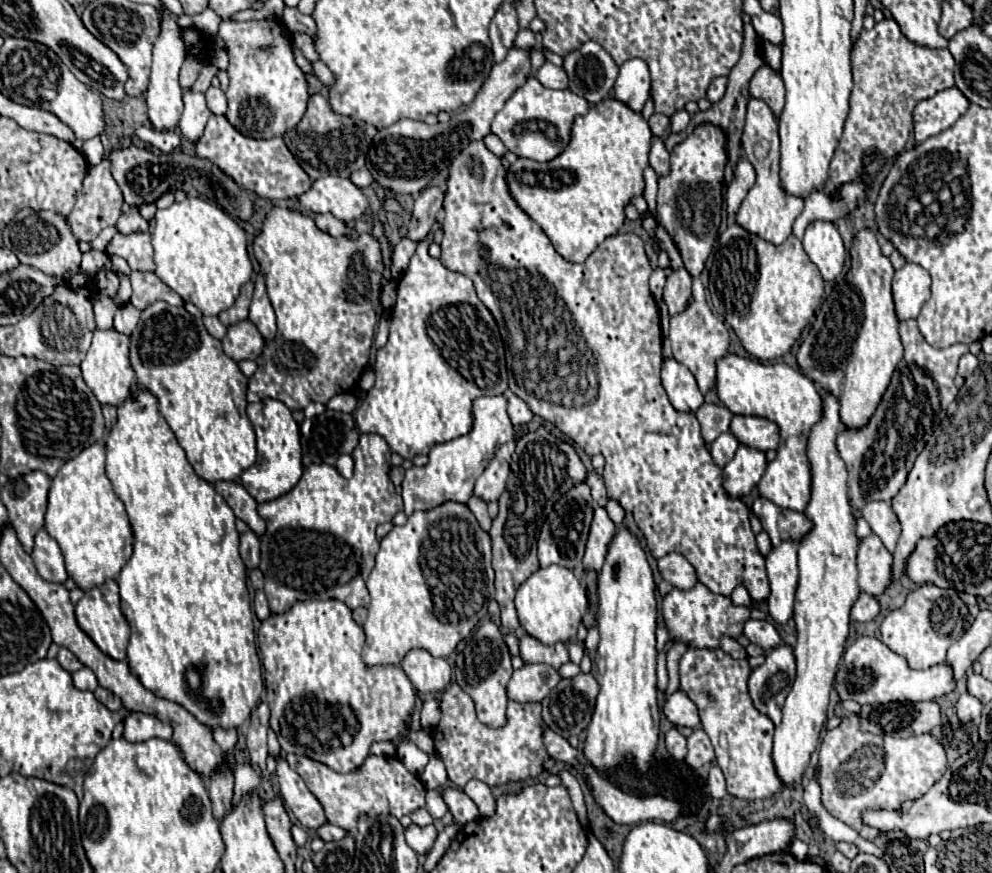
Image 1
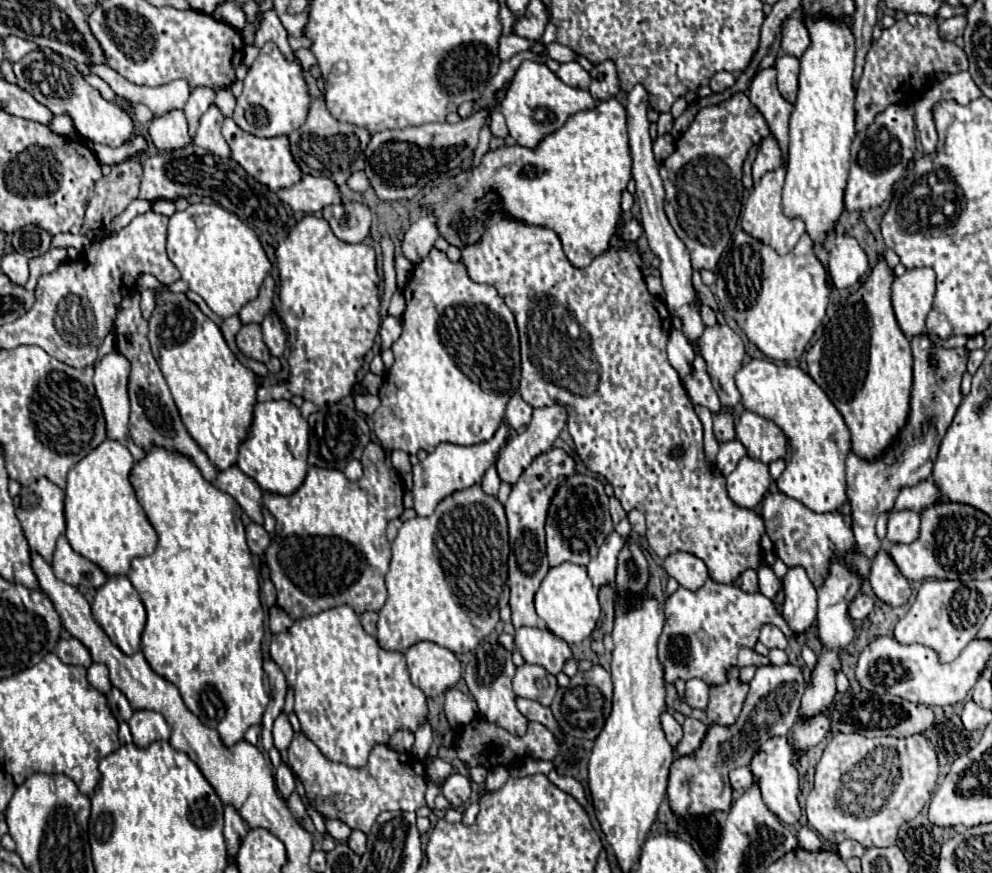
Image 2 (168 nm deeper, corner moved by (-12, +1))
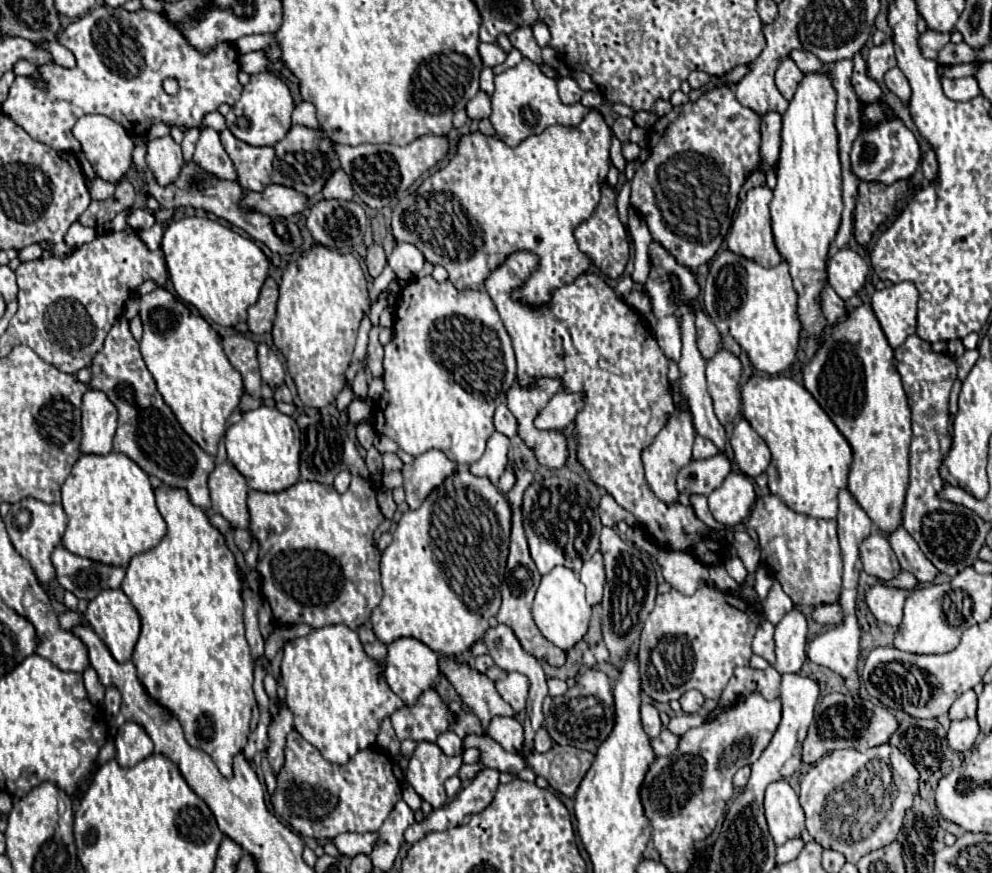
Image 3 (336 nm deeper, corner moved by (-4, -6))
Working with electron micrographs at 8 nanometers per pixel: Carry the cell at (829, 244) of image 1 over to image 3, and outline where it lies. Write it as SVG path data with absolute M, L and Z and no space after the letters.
M851 249L837 251L827 263L829 285L841 299L853 297L863 287L867 271L869 271L867 263Z

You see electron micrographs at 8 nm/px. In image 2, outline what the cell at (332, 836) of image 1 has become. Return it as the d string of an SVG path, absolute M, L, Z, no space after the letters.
M355 830L353 834L351 834L351 838L349 838L349 848L353 848L353 852L357 852L359 856L365 852L365 848L367 848L367 838L365 838L365 834L363 832L359 832L359 830Z

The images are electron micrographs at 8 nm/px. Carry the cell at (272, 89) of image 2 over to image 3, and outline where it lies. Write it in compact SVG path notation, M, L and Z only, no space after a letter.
M261 71L251 75L249 83L243 87L241 99L233 105L233 109L227 113L227 127L229 131L249 143L249 145L275 145L281 141L287 131L291 129L291 113L293 113L293 97L289 87L275 77L271 71Z

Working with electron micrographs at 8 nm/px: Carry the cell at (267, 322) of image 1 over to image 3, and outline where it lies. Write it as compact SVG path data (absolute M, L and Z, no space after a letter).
M265 343L257 345L257 359L261 365L261 377L263 381L273 389L277 385L283 383L283 365L277 359L275 351L271 347L267 347Z

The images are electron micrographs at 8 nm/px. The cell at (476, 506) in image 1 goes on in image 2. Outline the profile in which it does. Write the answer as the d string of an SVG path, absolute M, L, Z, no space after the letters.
M495 464L485 472L485 476L483 476L483 480L481 480L481 486L483 486L483 490L485 490L487 494L497 494L497 490L499 490L499 486L501 486L501 478L497 476L497 466L495 466Z

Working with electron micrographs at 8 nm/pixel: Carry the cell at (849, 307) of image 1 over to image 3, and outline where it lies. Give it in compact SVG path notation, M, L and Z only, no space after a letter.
M869 303L853 309L825 337L811 361L803 367L803 385L825 409L853 449L849 491L883 531L901 525L905 491L909 485L911 411L901 377L893 363L893 349Z

